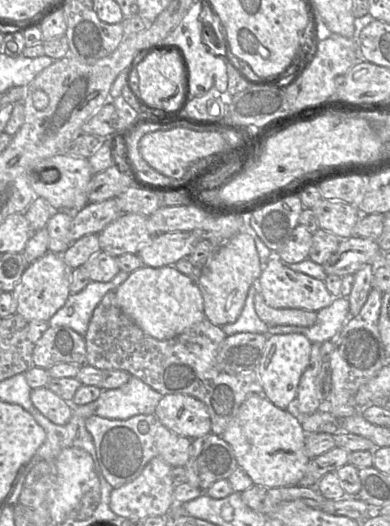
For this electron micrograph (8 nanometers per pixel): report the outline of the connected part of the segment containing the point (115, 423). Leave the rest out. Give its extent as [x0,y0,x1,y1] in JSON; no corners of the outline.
[85,414,192,488]

